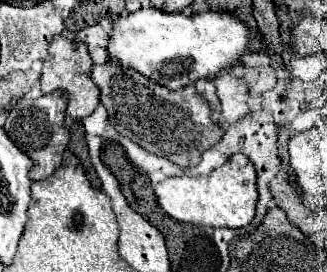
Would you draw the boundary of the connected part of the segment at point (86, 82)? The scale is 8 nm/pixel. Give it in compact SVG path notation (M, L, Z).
M56 35L48 47L48 57L44 59L42 67L42 93L52 93L56 89L64 89L68 93L68 109L66 115L74 119L82 119L90 115L96 109L96 103L100 99L100 91L90 79L90 67L92 59L88 55L88 49L82 41L70 41L62 35Z

